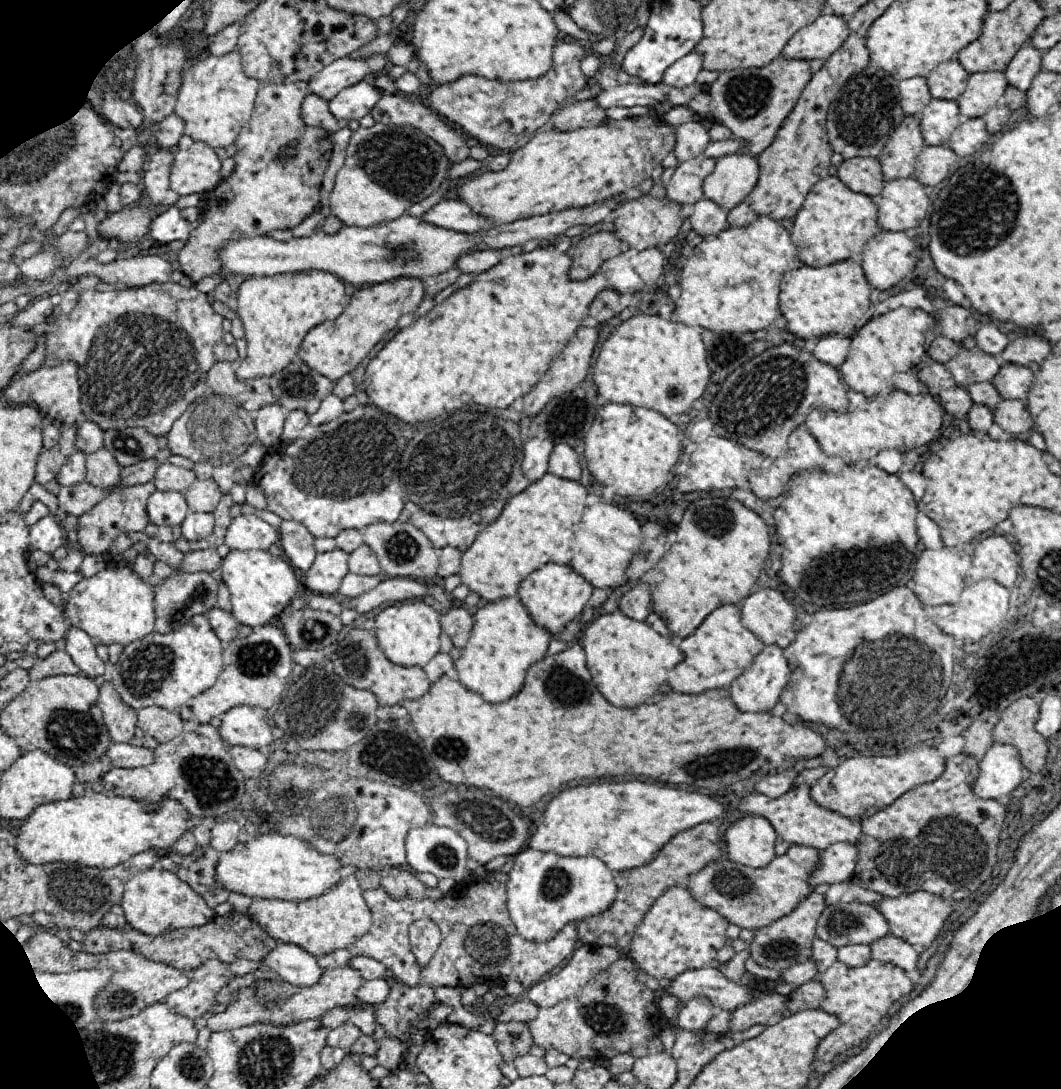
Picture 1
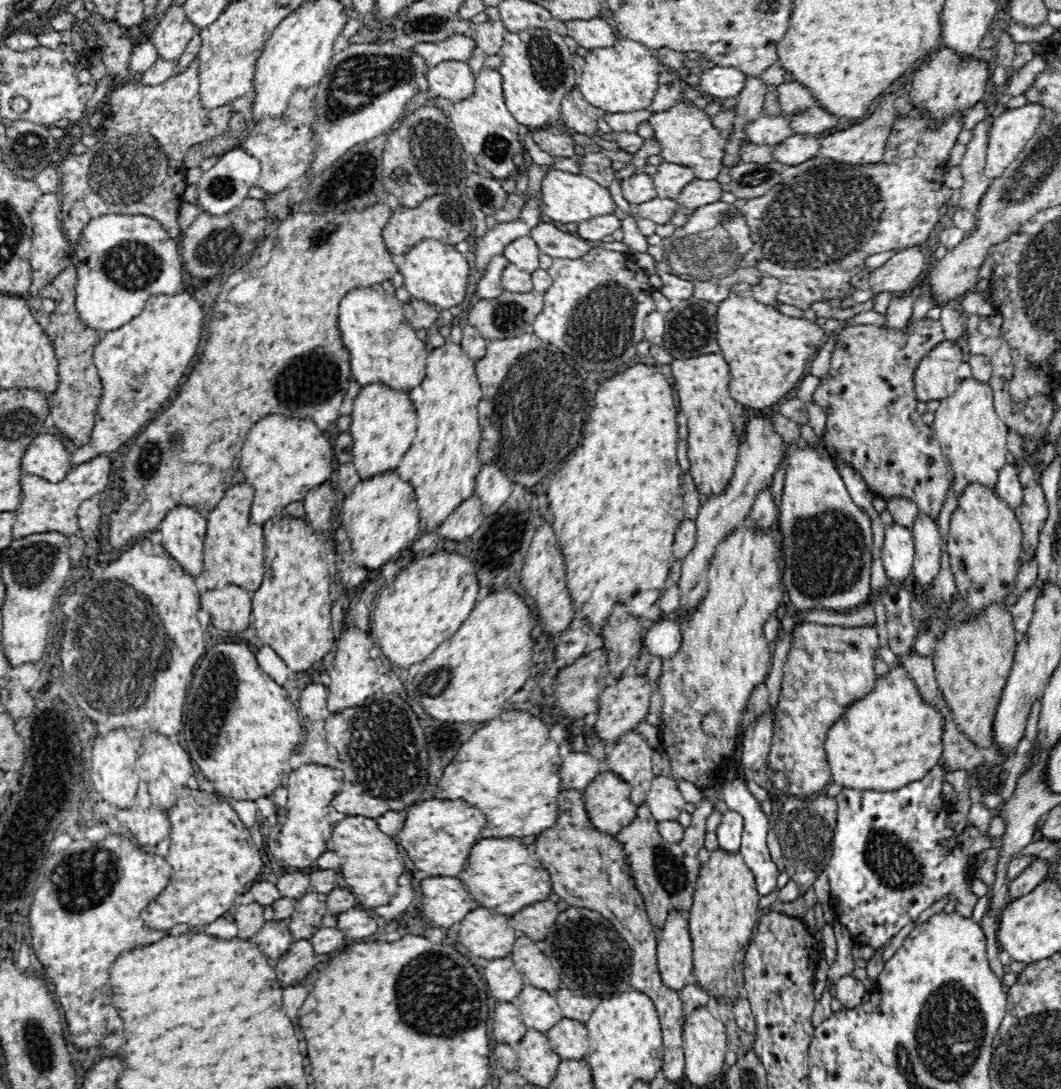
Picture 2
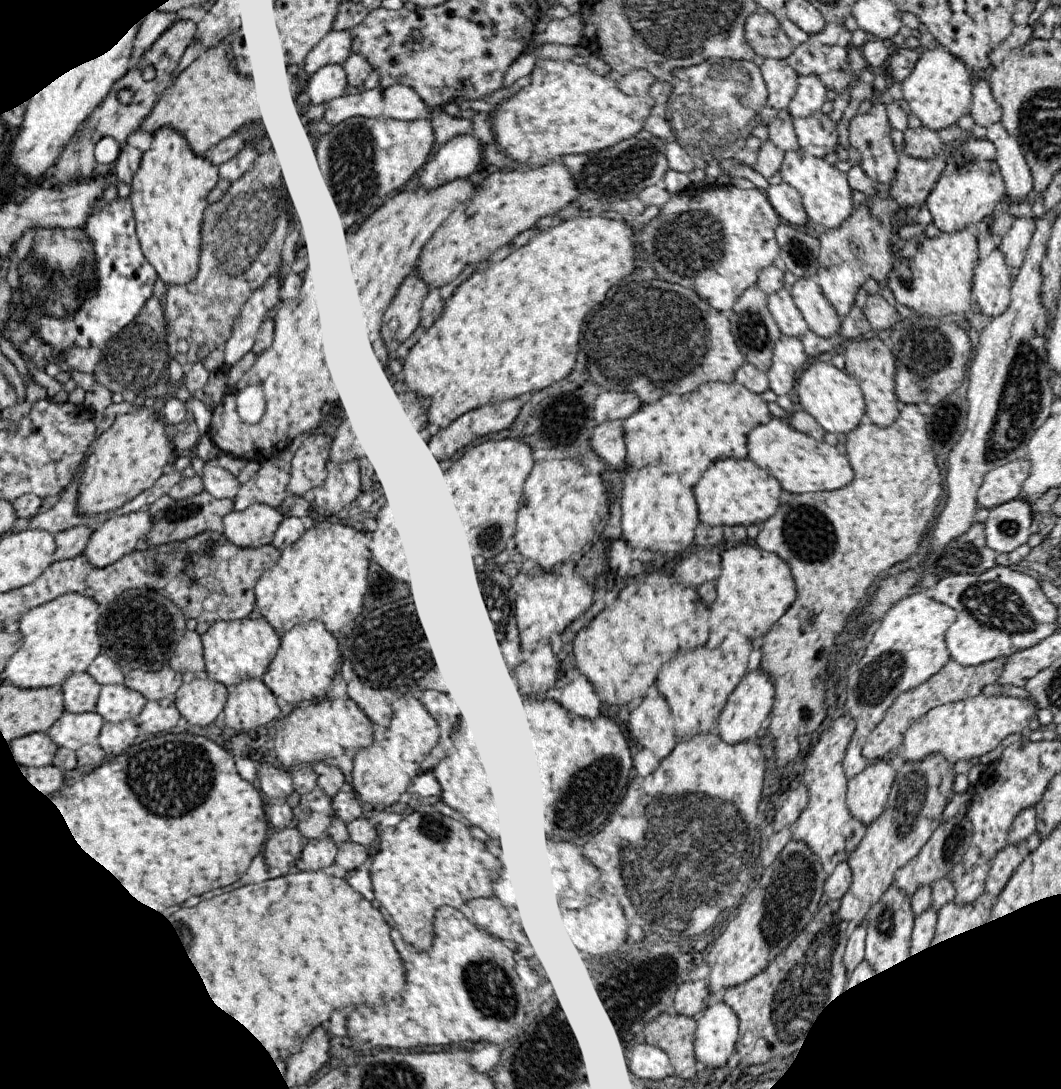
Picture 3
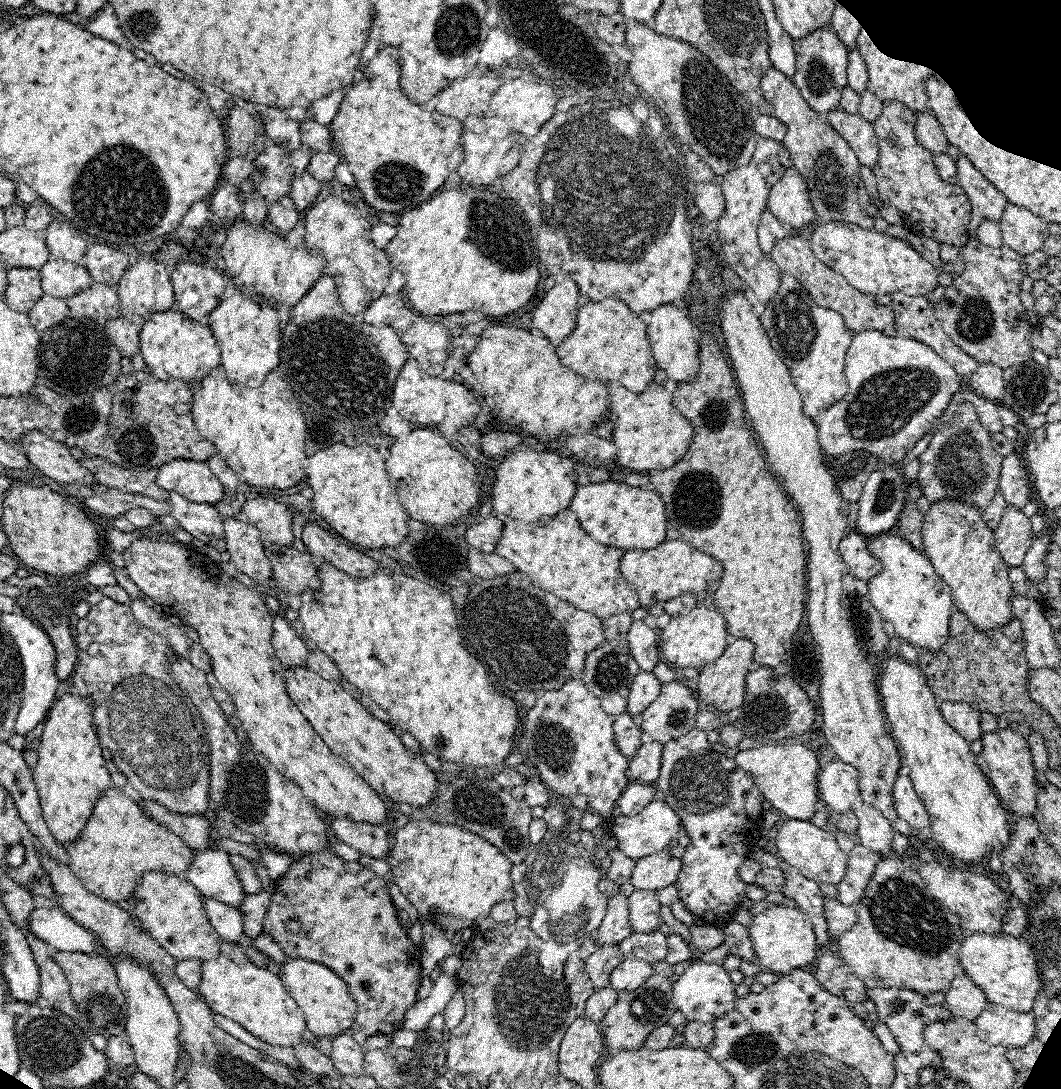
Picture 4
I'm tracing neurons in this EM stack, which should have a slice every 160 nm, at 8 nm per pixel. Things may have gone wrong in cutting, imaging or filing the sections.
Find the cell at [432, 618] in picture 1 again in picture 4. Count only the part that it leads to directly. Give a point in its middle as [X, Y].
[696, 639]

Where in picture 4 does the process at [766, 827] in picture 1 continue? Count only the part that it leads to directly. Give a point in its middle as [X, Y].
[789, 200]

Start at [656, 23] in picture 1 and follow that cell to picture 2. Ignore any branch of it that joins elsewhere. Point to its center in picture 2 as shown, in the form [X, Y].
[753, 845]

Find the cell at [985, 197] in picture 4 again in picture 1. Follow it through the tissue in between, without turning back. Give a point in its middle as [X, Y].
[693, 1051]

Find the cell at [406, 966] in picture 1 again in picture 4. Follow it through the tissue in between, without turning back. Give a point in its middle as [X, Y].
[957, 462]

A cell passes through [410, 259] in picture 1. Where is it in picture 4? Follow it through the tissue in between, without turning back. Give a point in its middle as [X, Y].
[290, 650]

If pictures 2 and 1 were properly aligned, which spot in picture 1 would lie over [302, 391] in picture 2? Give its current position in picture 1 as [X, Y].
[575, 686]

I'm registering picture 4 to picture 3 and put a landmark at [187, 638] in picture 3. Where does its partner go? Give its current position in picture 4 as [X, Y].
[120, 354]

